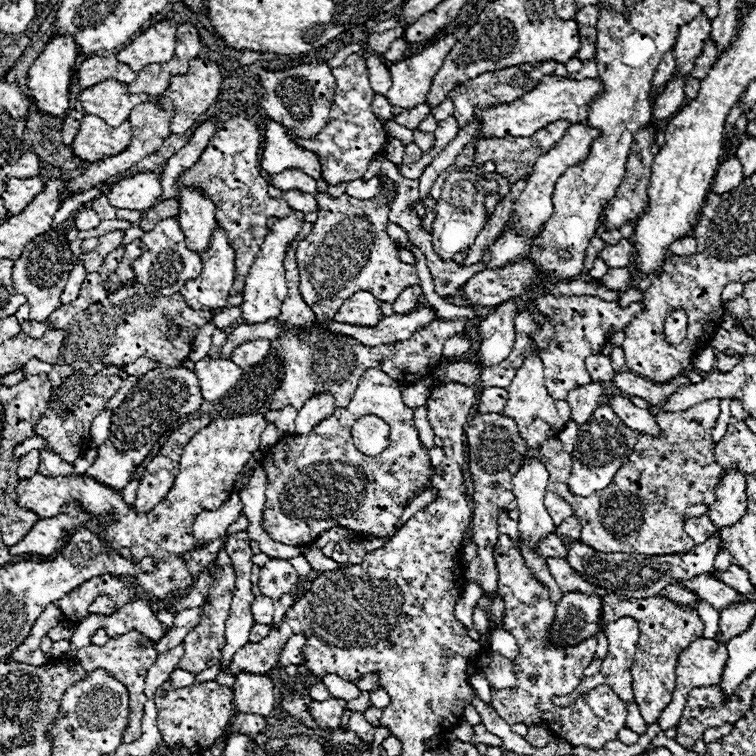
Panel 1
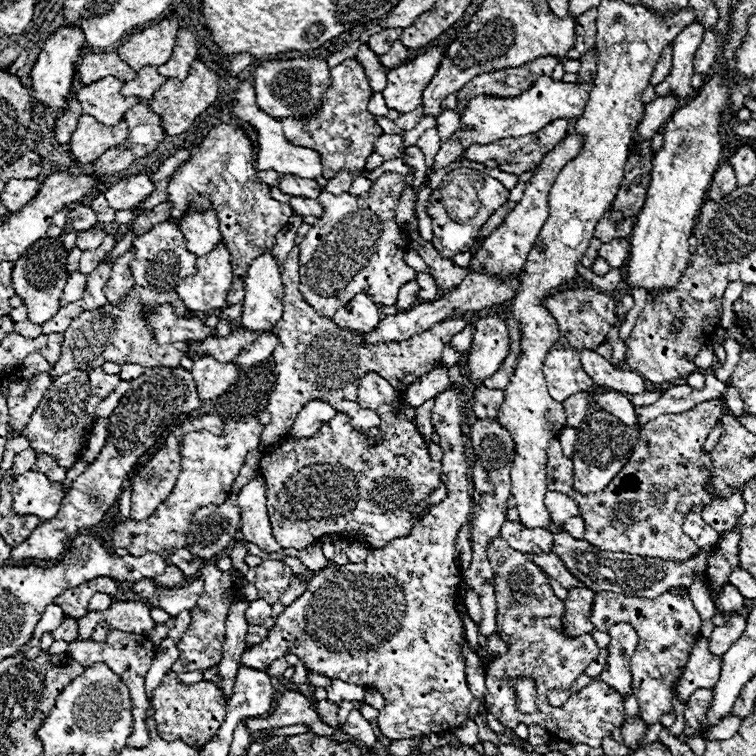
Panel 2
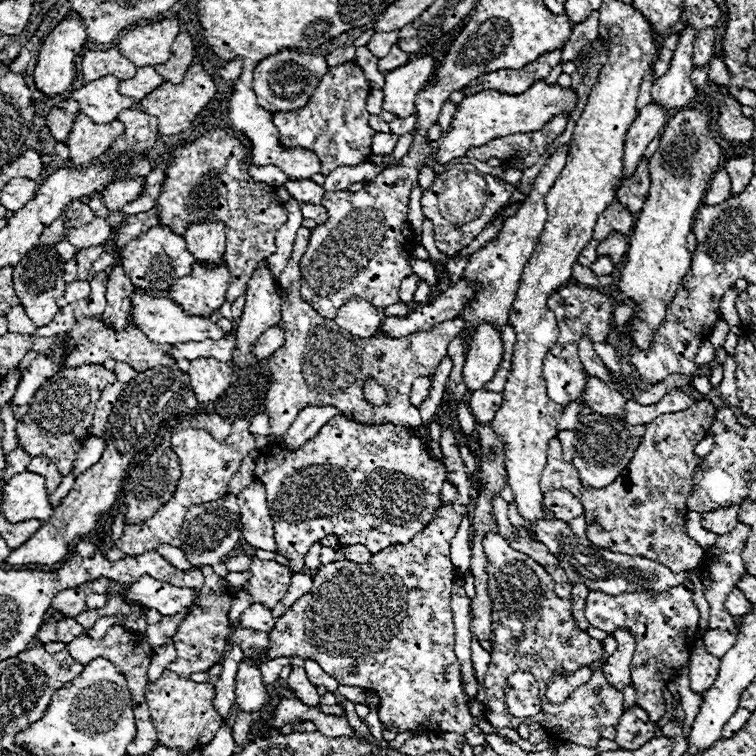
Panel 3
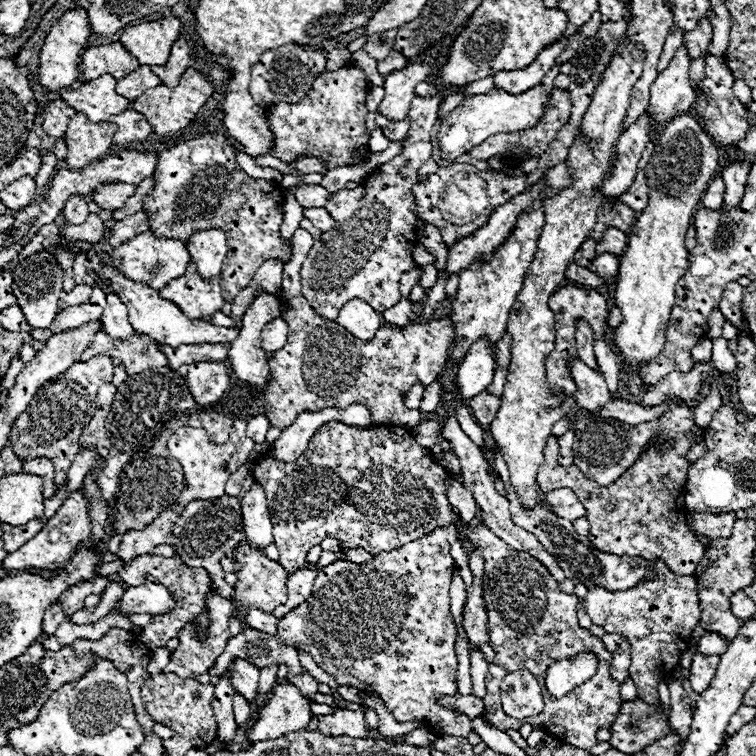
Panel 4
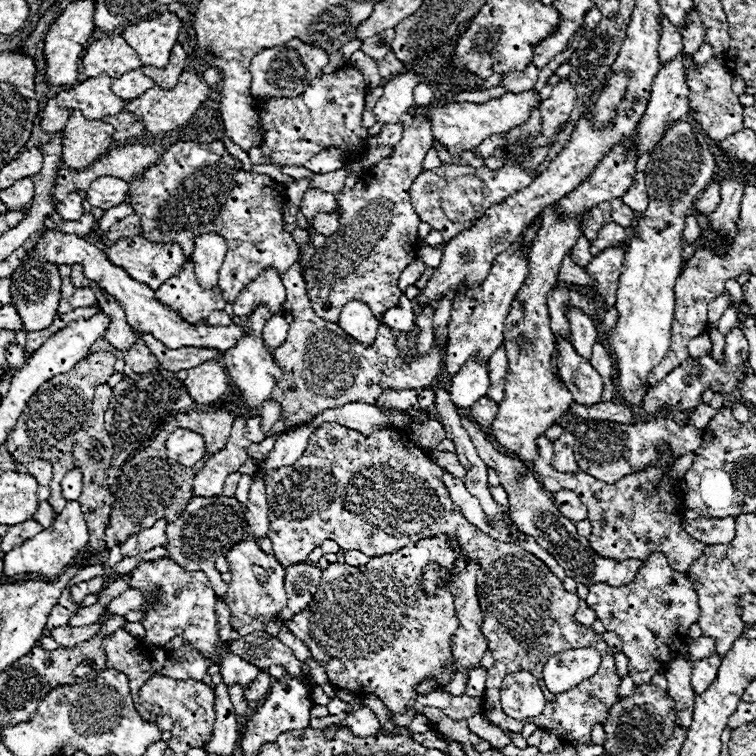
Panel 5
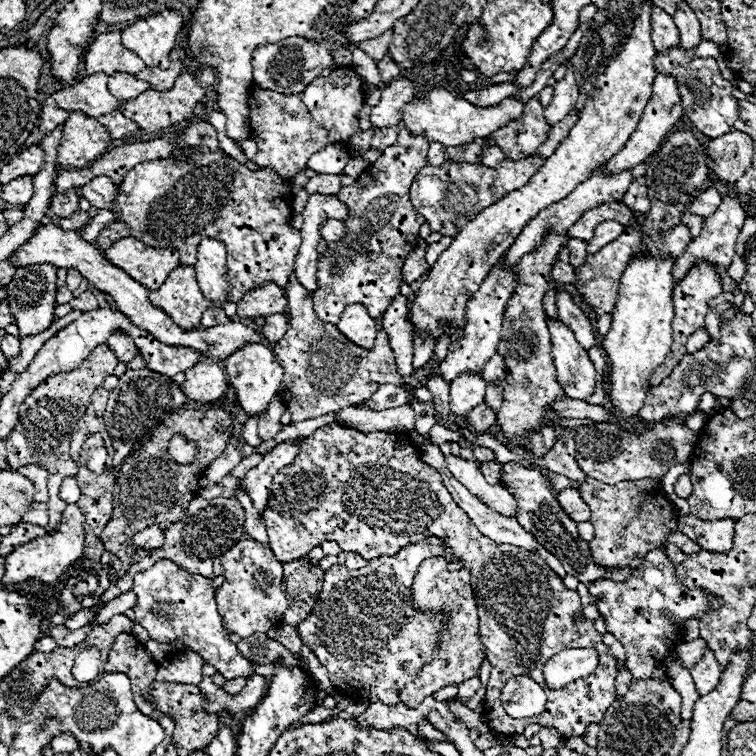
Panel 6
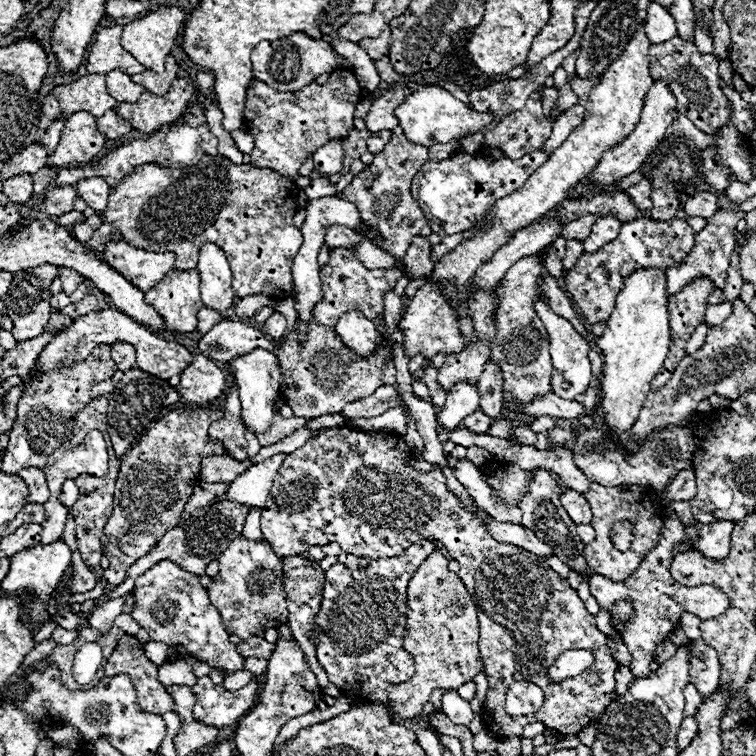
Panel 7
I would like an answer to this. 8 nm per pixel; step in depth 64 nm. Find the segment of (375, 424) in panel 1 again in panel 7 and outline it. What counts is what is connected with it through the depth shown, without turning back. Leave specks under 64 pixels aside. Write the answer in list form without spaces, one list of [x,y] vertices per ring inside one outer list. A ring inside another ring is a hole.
[[[312,318],[308,324],[308,340],[304,348],[298,350],[296,332],[298,330],[294,330],[288,340],[278,344],[274,350],[280,360],[280,392],[286,404],[292,408],[294,416],[318,418],[324,414],[340,414],[348,402],[372,394],[378,386],[396,384],[394,364],[384,360],[386,352],[382,352],[382,348],[376,348],[376,352],[368,358],[354,356],[354,352],[342,348],[342,342],[334,336],[332,328],[322,328]]]

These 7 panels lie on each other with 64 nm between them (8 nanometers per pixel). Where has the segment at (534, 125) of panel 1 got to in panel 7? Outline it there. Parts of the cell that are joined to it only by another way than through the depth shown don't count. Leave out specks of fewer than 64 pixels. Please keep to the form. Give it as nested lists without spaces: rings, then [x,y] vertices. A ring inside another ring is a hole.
[[[422,86],[422,88],[416,88],[394,110],[394,116],[400,120],[400,126],[404,130],[404,136],[410,142],[422,144],[422,146],[428,146],[428,148],[432,144],[450,142],[452,138],[476,134],[476,132],[482,130],[482,126],[486,126],[492,120],[490,114],[480,114],[480,112],[470,110],[464,102],[460,102],[450,92],[446,92],[446,90],[438,88],[438,86]]]

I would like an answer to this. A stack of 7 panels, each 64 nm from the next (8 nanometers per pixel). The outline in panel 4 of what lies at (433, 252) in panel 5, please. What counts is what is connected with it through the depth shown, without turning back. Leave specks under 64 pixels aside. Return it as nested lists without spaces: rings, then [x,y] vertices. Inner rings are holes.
[[[422,244],[416,246],[414,256],[416,256],[416,264],[422,264],[422,266],[426,266],[426,264],[436,264],[436,256],[432,256]]]

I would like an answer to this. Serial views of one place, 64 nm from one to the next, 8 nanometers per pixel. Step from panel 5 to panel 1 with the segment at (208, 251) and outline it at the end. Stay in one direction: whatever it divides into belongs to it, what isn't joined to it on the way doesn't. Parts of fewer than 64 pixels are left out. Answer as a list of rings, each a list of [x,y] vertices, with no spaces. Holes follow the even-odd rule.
[[[186,188],[182,190],[182,206],[176,220],[186,236],[188,248],[202,254],[210,246],[210,238],[216,228],[214,204],[198,190]]]

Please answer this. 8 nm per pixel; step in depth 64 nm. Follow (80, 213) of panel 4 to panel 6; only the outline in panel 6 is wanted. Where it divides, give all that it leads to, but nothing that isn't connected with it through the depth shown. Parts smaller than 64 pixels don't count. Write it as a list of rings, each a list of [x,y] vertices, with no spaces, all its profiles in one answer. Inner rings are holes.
[[[74,188],[66,190],[64,194],[54,194],[50,202],[50,212],[54,212],[60,218],[66,218],[74,212],[78,212],[78,192]]]

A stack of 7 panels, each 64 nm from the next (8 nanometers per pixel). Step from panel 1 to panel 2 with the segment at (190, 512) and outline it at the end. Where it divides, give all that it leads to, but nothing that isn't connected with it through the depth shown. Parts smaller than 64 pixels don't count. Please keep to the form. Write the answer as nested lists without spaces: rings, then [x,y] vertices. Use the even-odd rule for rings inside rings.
[[[246,416],[224,426],[224,436],[214,436],[206,430],[188,432],[182,436],[182,472],[174,486],[174,492],[158,506],[158,510],[146,520],[124,520],[110,530],[114,548],[126,548],[132,556],[142,556],[146,552],[158,552],[164,560],[170,548],[186,548],[186,530],[190,516],[208,504],[222,504],[230,490],[236,474],[240,472],[246,454],[260,444],[262,426],[258,418]],[[26,472],[14,478],[12,488],[12,510],[14,514],[34,514],[40,520],[50,520],[58,514],[58,506],[66,492],[62,484],[50,484],[44,474]],[[166,568],[166,572],[160,578],[154,578],[154,584],[168,584],[168,588],[174,588],[174,584],[182,584],[186,580],[186,576],[176,568]]]

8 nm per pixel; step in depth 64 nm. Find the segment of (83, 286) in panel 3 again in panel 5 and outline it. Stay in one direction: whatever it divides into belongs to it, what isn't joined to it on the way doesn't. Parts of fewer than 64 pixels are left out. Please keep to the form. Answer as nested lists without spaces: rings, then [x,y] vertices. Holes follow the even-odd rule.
[[[76,288],[72,298],[68,300],[70,308],[84,308],[84,306],[94,306],[94,304],[96,304],[96,298],[90,288]]]

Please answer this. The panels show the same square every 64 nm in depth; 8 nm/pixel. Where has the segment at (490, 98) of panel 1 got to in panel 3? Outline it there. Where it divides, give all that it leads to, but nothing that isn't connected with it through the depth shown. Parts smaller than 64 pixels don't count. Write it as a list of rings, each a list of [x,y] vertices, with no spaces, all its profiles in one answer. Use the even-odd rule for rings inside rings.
[[[560,50],[546,52],[538,60],[534,60],[534,64],[528,64],[518,72],[494,72],[490,76],[482,76],[474,80],[474,84],[470,84],[468,94],[482,90],[498,90],[504,94],[526,92],[534,82],[544,80],[556,64],[560,64]]]

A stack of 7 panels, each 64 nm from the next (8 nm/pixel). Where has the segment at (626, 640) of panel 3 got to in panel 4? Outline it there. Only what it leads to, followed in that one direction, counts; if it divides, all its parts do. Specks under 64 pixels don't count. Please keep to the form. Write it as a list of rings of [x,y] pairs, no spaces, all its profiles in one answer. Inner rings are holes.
[[[622,640],[620,648],[612,652],[612,664],[614,664],[614,680],[622,684],[628,678],[628,668],[631,664],[630,646],[626,640]]]

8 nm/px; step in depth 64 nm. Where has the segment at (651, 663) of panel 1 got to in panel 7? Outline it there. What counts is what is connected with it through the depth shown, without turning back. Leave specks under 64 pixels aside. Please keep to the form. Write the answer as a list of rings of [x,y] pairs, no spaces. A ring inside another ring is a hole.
[[[666,510],[666,518],[664,518],[664,526],[660,532],[660,540],[656,544],[656,548],[642,560],[640,568],[634,572],[634,576],[622,584],[618,582],[610,582],[604,576],[592,576],[588,580],[590,584],[590,592],[596,598],[598,606],[610,612],[610,604],[614,604],[614,600],[634,600],[634,616],[630,618],[630,622],[626,626],[618,624],[618,620],[612,620],[614,628],[620,632],[622,642],[628,646],[630,654],[634,656],[634,662],[630,666],[632,674],[636,678],[648,676],[650,674],[650,662],[654,660],[654,648],[656,644],[668,636],[668,632],[674,628],[674,624],[680,620],[682,612],[692,612],[696,614],[700,620],[706,618],[714,618],[722,612],[726,612],[730,608],[728,596],[710,584],[697,587],[684,587],[678,584],[672,574],[670,574],[670,564],[672,564],[672,554],[674,548],[678,544],[688,544],[692,546],[692,540],[686,534],[686,528],[682,524],[682,520],[678,518],[678,514],[674,510]]]

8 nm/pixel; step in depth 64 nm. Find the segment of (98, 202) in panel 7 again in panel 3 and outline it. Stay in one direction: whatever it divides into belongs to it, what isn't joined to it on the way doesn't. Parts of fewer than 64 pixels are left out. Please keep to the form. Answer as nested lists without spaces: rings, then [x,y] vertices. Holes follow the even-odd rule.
[[[142,178],[138,180],[116,180],[100,190],[100,196],[104,200],[104,206],[112,212],[120,210],[130,200],[136,200],[142,194]]]

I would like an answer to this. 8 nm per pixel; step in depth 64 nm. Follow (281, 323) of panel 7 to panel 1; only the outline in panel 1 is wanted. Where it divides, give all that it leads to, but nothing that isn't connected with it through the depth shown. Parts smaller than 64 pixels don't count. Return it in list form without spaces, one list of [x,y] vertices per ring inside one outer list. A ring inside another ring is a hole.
[[[252,340],[252,342],[246,342],[246,344],[242,344],[242,346],[238,346],[234,350],[232,362],[238,364],[240,368],[254,366],[254,364],[262,362],[268,356],[270,346],[272,346],[270,340]]]

